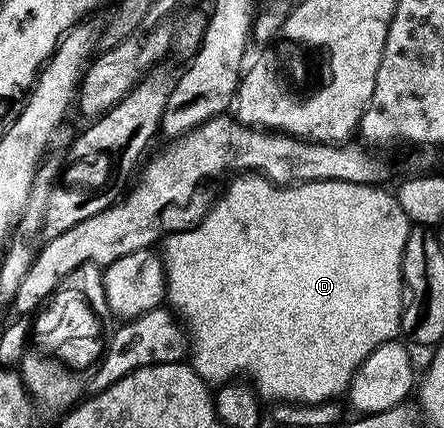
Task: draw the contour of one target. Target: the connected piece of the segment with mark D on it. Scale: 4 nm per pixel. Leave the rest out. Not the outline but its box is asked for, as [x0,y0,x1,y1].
[160,173,412,403]

